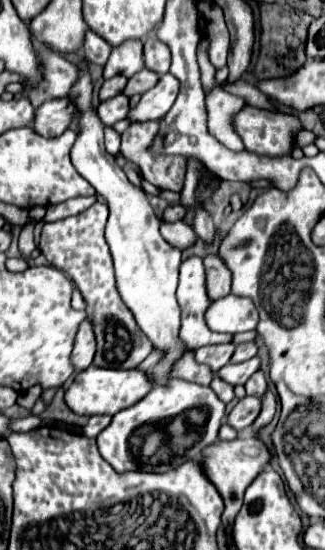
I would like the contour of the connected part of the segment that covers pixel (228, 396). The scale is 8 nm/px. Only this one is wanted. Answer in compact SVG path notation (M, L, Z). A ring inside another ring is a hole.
M215 375L213 381L211 381L211 389L217 391L217 395L219 395L219 399L221 399L223 403L229 403L229 401L235 397L233 387L231 387L229 383L223 383L223 379L217 379L217 375Z

